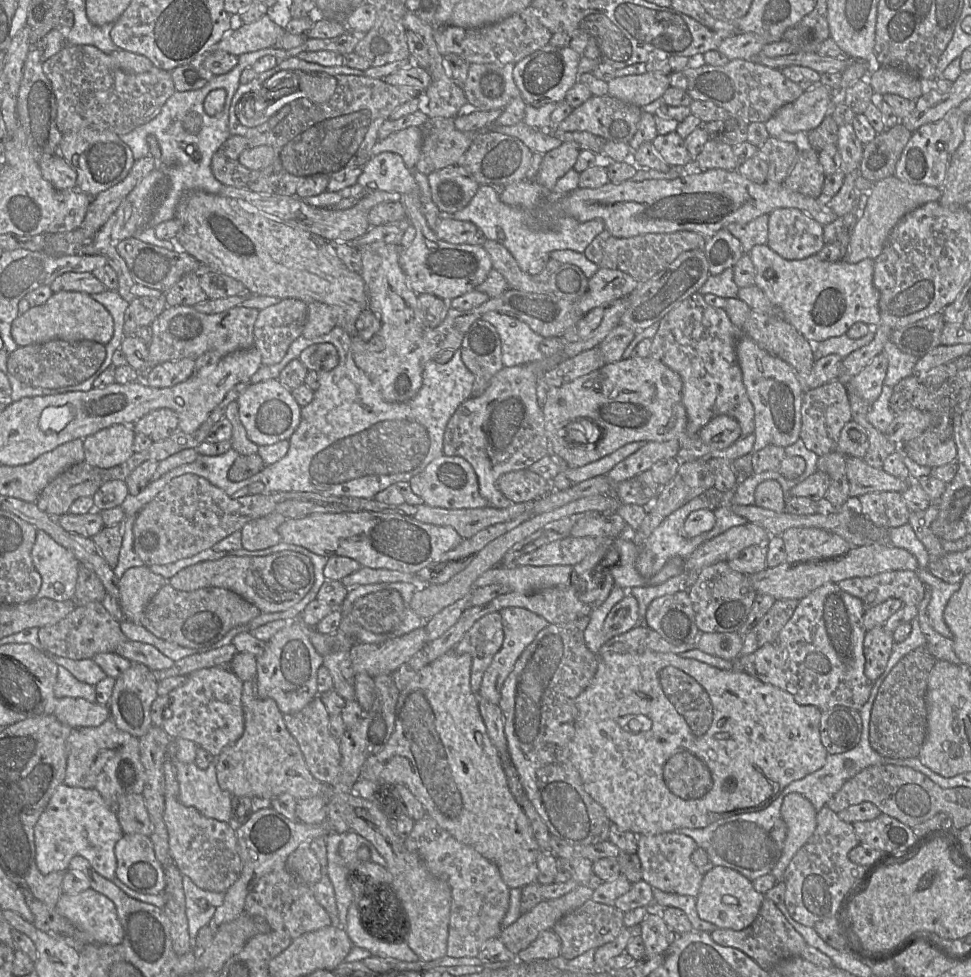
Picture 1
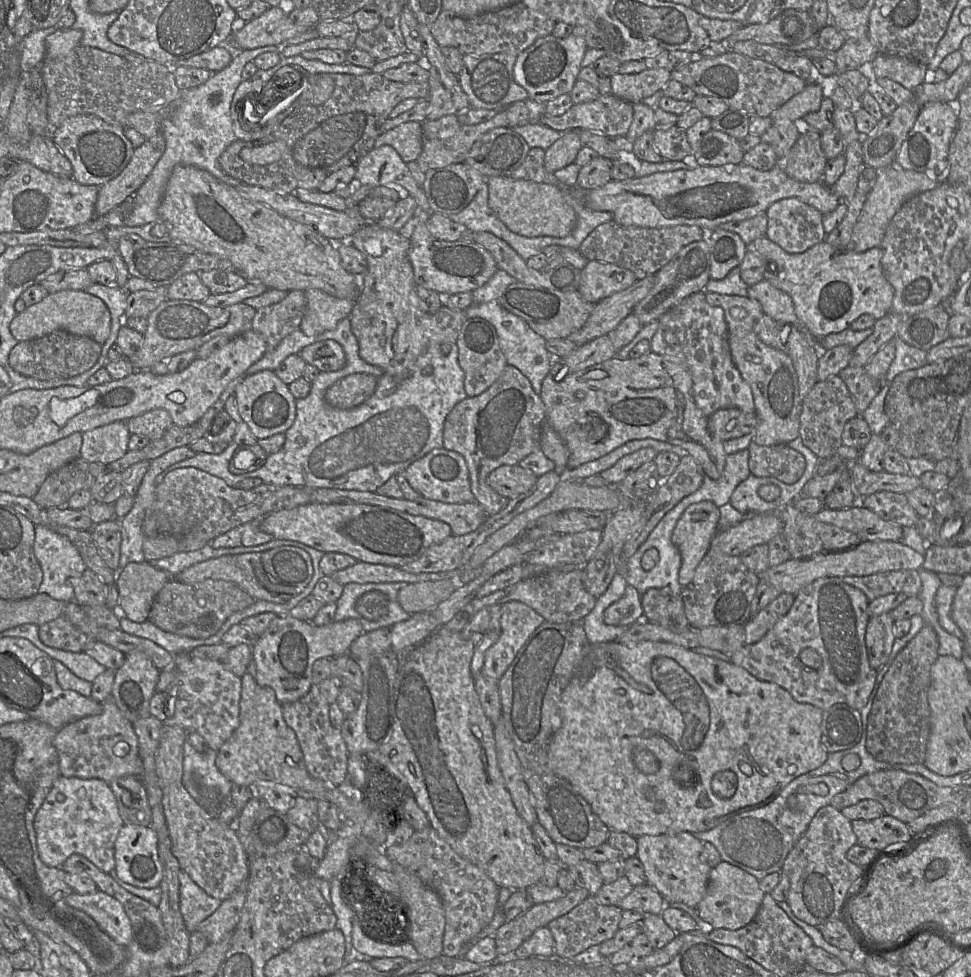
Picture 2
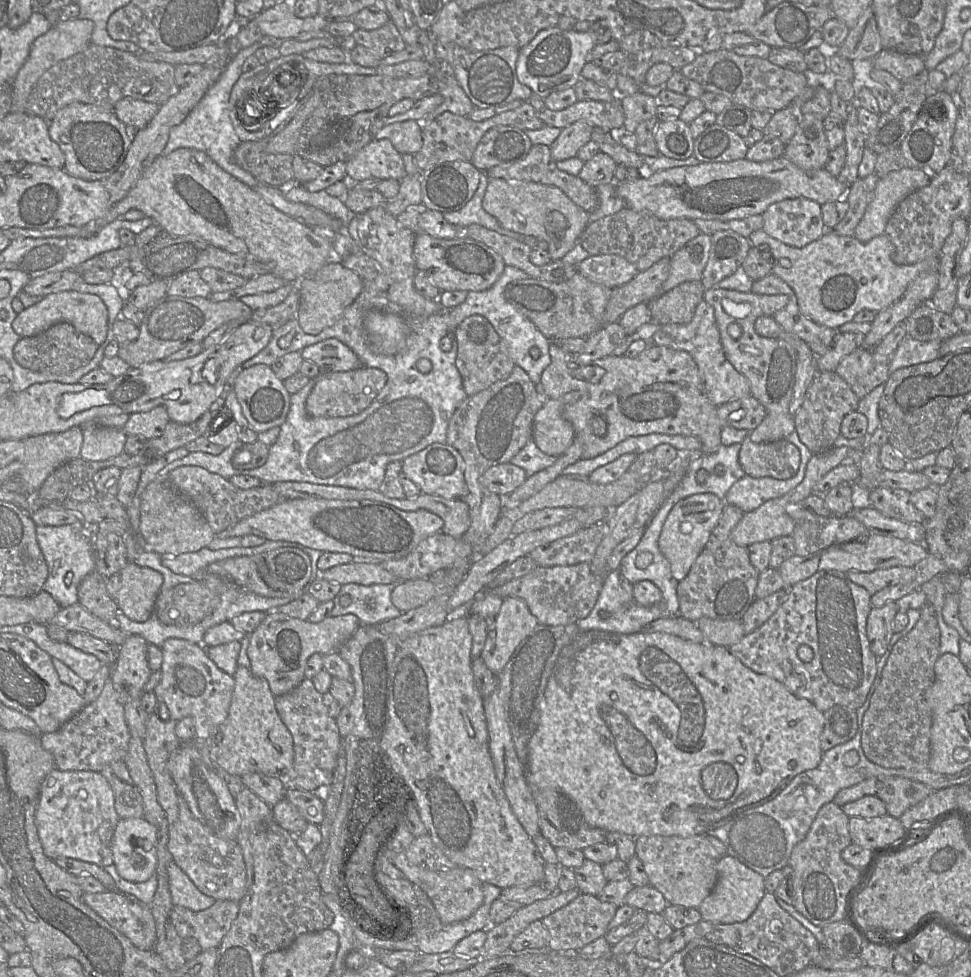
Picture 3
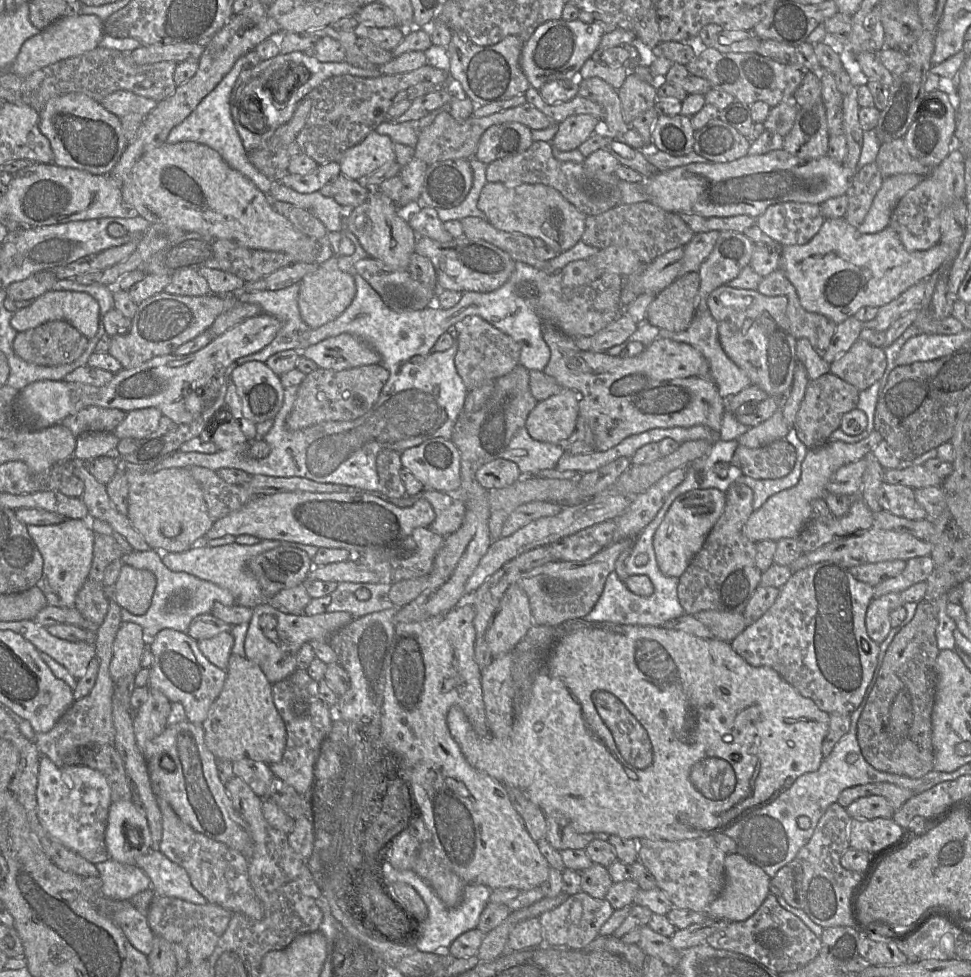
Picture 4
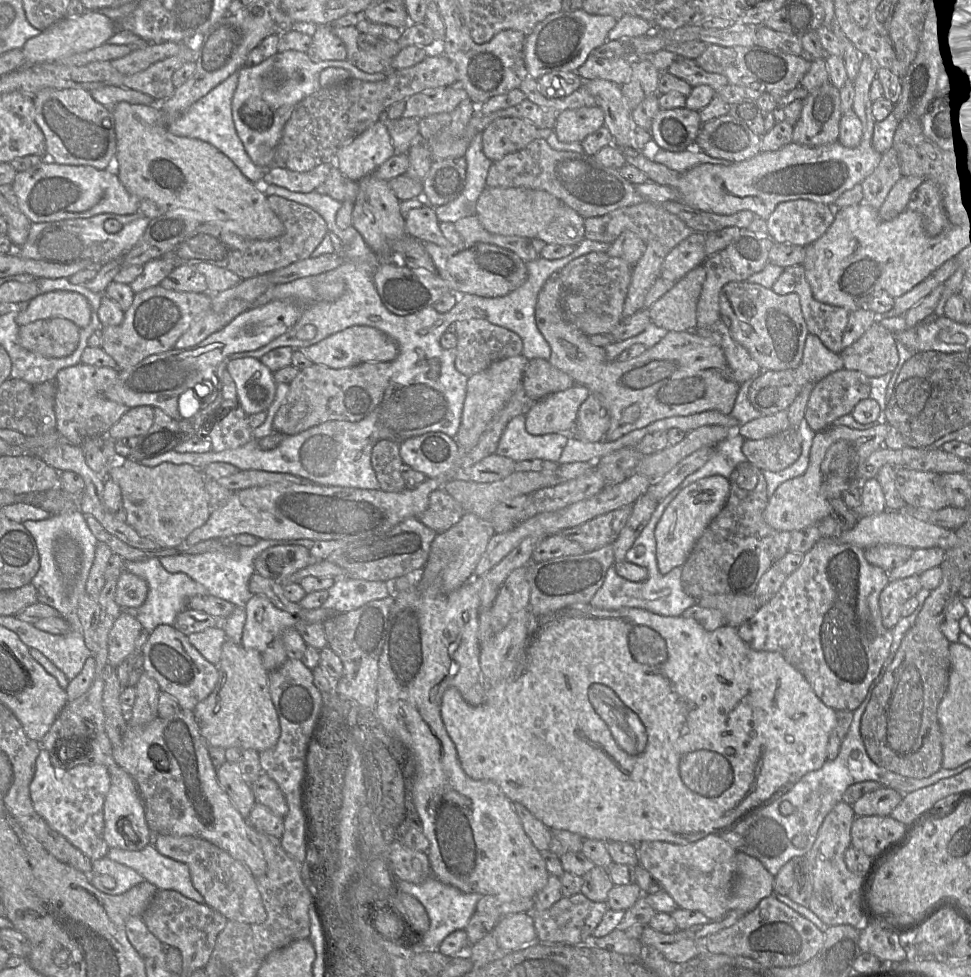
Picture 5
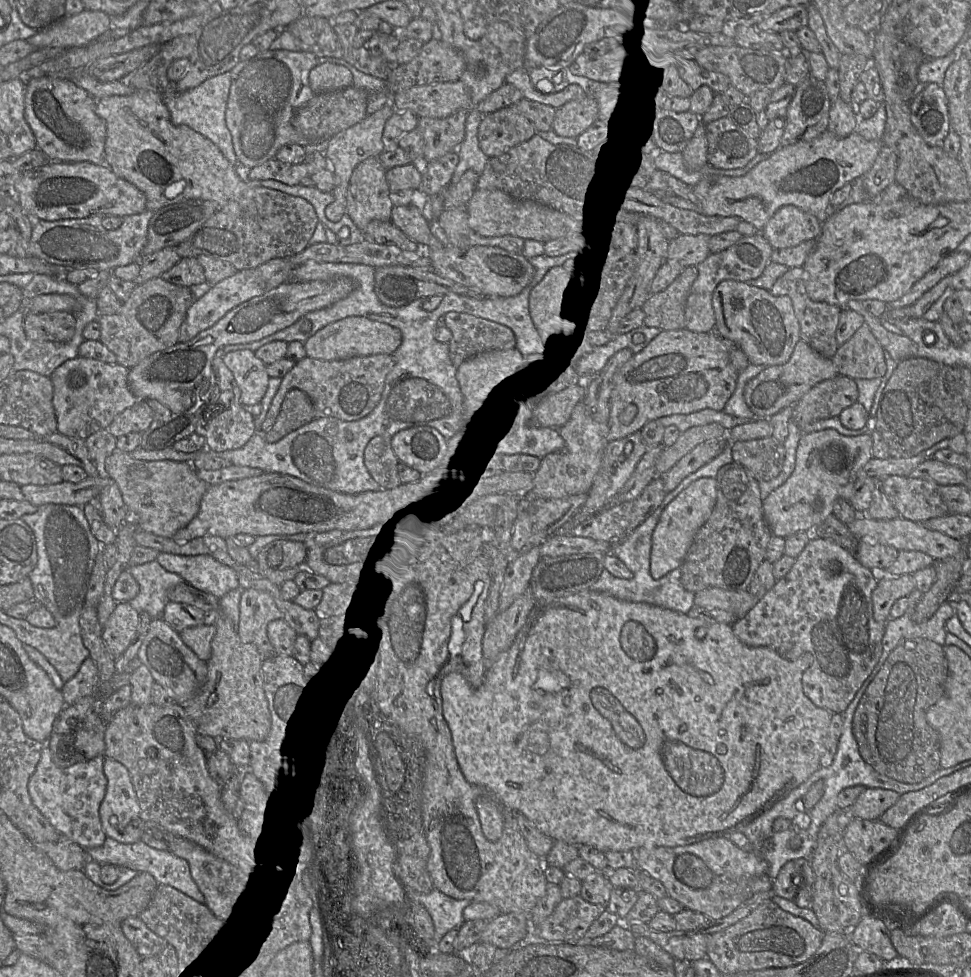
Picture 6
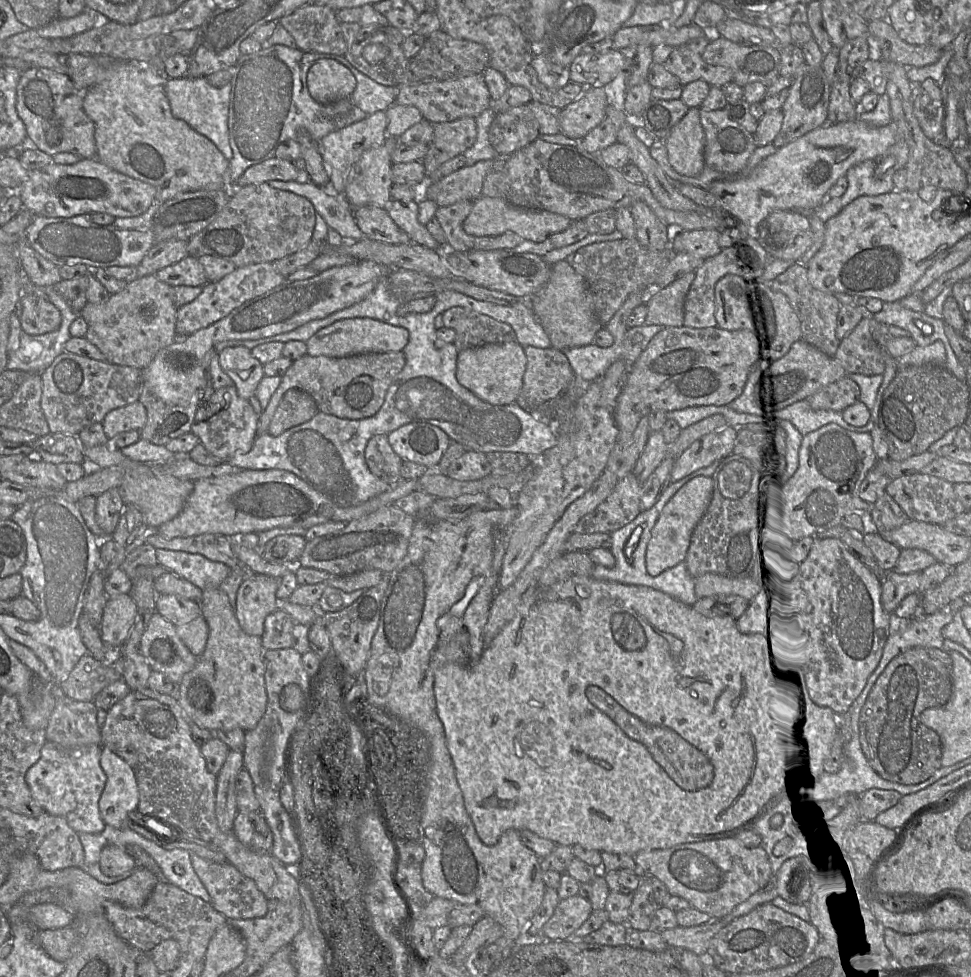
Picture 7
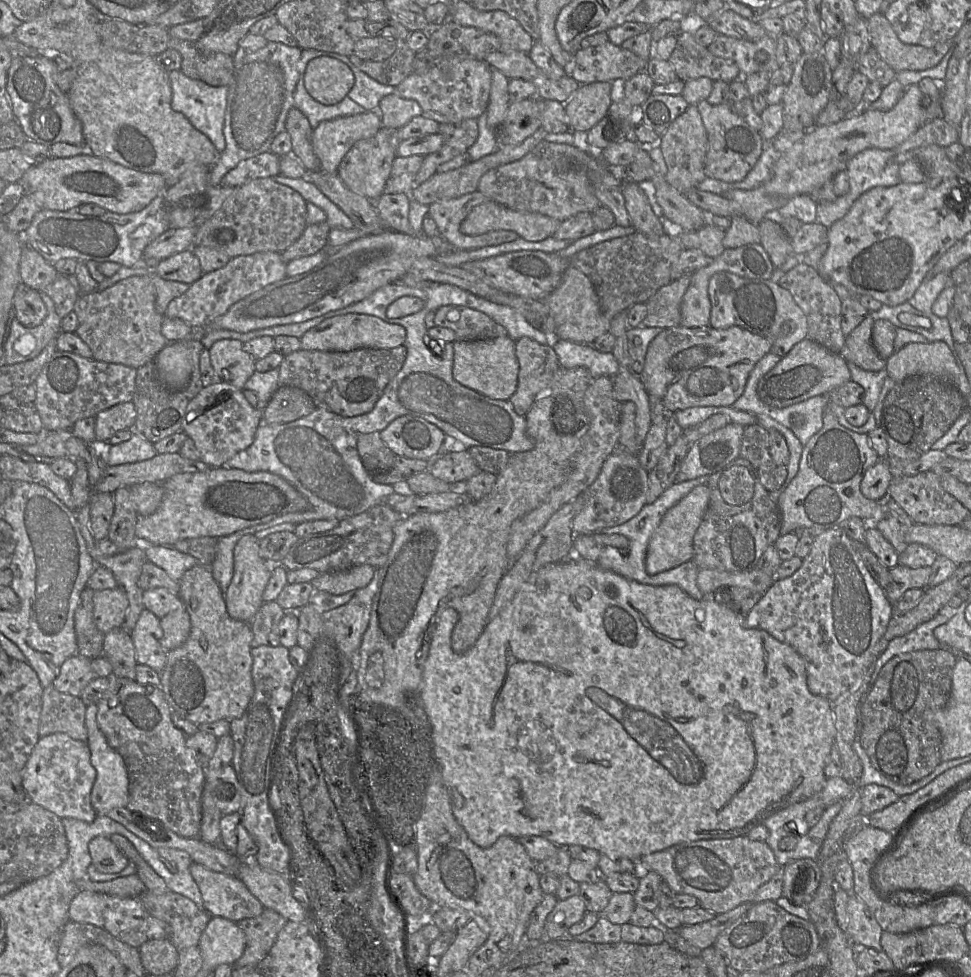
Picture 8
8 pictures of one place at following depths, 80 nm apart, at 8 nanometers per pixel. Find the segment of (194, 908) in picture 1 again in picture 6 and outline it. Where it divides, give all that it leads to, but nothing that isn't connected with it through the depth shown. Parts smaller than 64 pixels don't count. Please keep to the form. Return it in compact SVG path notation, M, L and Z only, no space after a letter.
M107 837L103 845L88 850L89 861L84 867L87 877L97 886L105 888L105 883L101 880L101 867L104 864L112 864L119 867L126 867L137 872L148 872L158 882L158 884L170 885L183 892L200 903L205 903L205 897L194 882L188 862L173 853L156 849L149 846L142 839L133 843L125 844L115 839Z

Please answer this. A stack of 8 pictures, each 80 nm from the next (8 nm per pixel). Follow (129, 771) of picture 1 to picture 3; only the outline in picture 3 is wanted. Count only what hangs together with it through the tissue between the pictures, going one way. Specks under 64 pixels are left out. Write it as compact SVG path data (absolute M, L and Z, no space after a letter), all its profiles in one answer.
M111 678L95 701L87 704L55 732L40 734L43 748L53 755L56 768L61 771L100 772L111 762L124 761L130 738L124 705L119 702Z

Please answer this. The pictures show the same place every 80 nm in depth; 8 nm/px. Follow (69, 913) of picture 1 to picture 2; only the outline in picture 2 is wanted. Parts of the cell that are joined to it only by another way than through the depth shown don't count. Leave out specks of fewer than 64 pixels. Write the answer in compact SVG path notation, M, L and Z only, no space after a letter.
M97 890L88 894L71 893L66 903L88 914L117 944L126 947L132 939L132 925L122 904Z

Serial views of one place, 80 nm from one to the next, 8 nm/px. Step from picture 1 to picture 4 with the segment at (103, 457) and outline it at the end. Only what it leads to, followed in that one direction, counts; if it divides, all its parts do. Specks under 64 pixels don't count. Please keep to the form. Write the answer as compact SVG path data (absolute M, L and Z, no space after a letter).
M113 432L87 433L77 438L74 458L81 461L115 455L120 439Z

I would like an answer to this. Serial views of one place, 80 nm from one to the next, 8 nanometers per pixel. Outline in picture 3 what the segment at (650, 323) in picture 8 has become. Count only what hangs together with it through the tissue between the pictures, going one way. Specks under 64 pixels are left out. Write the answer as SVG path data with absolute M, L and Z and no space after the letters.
M701 280L684 282L666 293L661 293L649 302L651 320L658 325L687 324L695 313L697 305L704 300L705 288Z

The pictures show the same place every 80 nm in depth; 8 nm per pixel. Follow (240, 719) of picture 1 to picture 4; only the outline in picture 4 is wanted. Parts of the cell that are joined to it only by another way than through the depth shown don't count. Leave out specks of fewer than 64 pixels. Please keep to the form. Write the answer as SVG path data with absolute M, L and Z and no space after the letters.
M168 628L162 629L152 640L149 640L148 648L152 653L149 686L162 692L171 703L181 703L187 719L202 726L210 706L223 689L227 673L203 655L197 642L186 633Z

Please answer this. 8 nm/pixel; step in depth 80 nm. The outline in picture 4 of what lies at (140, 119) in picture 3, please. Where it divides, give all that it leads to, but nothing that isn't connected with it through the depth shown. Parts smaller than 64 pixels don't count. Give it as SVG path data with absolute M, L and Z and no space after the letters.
M119 90L109 94L99 103L118 118L121 118L134 113L146 117L157 106L158 102L130 91Z

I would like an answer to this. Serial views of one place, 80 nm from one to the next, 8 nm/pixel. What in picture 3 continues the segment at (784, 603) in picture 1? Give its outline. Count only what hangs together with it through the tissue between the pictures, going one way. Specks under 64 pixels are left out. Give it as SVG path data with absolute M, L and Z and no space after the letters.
M784 588L765 598L755 599L741 619L745 635L763 625L783 604L787 595L788 589Z

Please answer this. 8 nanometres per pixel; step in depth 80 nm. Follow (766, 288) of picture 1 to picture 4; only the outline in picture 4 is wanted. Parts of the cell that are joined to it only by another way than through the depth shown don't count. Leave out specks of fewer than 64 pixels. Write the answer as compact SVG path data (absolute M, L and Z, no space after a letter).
M844 217L825 219L819 232L806 244L781 246L764 234L757 224L744 231L744 234L755 244L767 244L779 248L780 267L785 276L796 289L801 306L808 312L821 314L839 324L854 316L862 307L882 307L896 299L909 287L922 279L946 269L949 247L941 242L928 250L908 251L902 244L898 234L890 226L880 232L865 234L857 227L850 225Z

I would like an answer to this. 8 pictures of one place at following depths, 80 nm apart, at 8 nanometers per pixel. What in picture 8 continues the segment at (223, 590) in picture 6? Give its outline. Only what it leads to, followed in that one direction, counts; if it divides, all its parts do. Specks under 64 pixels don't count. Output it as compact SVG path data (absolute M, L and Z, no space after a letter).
M146 545L144 548L148 561L162 568L173 580L178 582L186 571L200 564L195 557L171 546Z

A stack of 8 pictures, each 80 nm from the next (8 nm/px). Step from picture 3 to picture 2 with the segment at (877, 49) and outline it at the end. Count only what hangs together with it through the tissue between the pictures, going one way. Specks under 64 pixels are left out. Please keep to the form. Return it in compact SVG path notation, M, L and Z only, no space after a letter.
M868 34L860 38L850 38L833 54L837 75L848 70L858 70L865 62L872 62L879 52Z

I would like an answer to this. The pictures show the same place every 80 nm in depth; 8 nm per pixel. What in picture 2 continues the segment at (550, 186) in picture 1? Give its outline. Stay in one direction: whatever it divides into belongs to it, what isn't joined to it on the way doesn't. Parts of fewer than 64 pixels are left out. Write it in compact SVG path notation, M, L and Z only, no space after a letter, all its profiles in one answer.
M579 130L565 131L562 136L545 151L544 166L550 173L555 173L575 162L580 149L583 147Z

